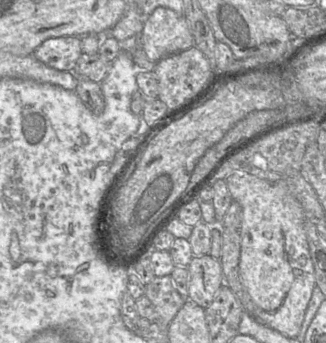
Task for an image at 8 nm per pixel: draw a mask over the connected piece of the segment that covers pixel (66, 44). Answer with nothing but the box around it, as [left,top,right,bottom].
[33,36,81,72]

